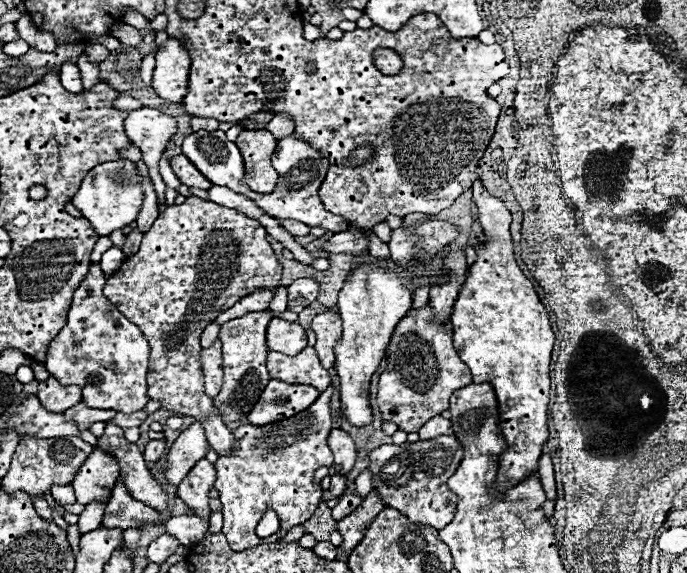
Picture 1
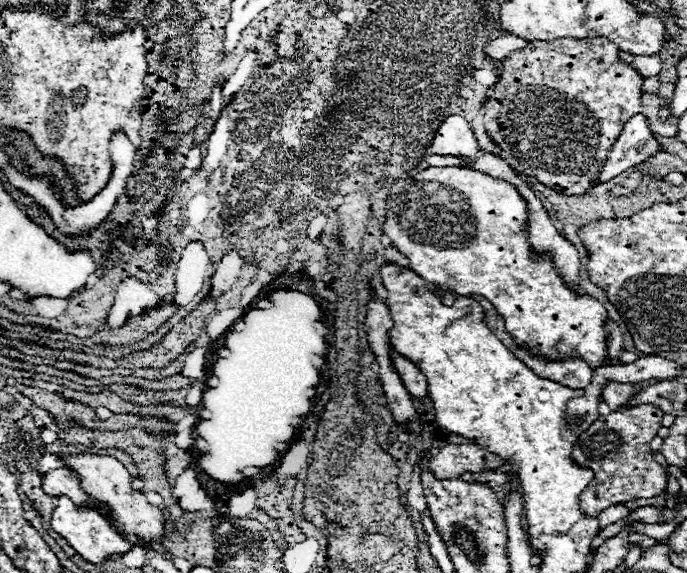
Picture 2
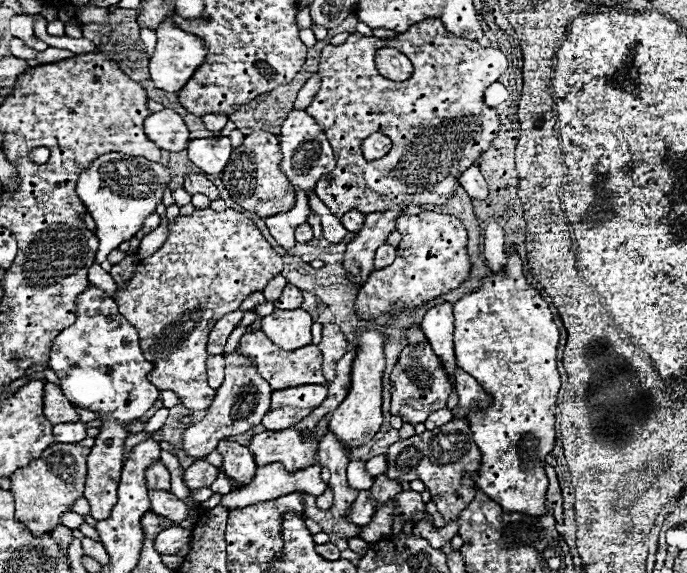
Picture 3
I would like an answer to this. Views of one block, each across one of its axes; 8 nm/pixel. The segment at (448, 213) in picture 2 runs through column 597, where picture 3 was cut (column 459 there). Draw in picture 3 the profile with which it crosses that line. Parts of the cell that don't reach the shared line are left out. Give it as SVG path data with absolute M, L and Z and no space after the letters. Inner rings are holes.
M514 250L508 252L508 262L502 272L482 278L482 284L462 296L454 304L454 354L456 366L474 376L480 386L492 396L488 410L470 414L468 422L474 434L474 442L482 452L482 462L476 476L476 486L502 506L504 512L526 512L530 516L542 516L546 506L546 472L544 458L552 452L554 432L554 408L560 390L560 374L556 370L558 328L552 320L548 302L526 282L522 274L522 262Z

